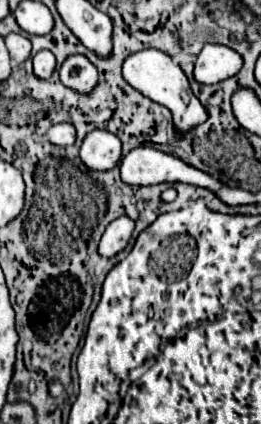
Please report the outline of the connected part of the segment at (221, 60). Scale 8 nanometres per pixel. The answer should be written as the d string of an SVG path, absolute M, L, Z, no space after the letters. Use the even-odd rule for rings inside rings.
M208 43L194 63L194 77L198 83L212 85L234 77L242 69L242 65L242 55L238 55L232 47Z

